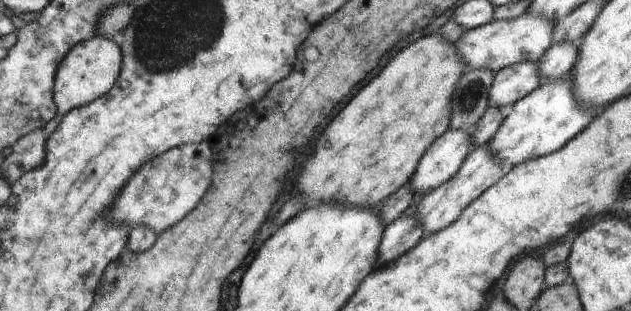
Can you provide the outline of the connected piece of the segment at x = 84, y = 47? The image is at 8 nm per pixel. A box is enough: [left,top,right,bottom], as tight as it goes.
[53,34,123,116]

